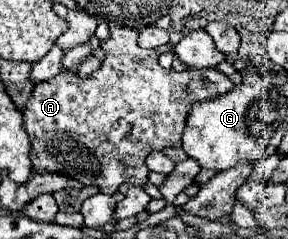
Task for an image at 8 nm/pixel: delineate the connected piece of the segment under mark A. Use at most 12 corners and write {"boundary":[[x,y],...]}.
{"boundary":[[113,25],[93,77],[23,111],[33,173],[113,195],[179,148],[191,105],[235,87],[163,69]]}

